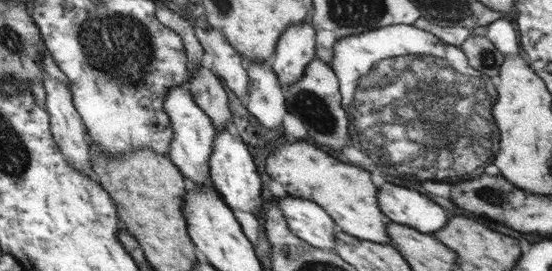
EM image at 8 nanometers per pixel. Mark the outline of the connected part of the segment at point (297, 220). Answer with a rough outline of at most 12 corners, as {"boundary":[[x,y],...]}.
{"boundary":[[300,197],[274,200],[293,235],[334,251],[339,227]]}

